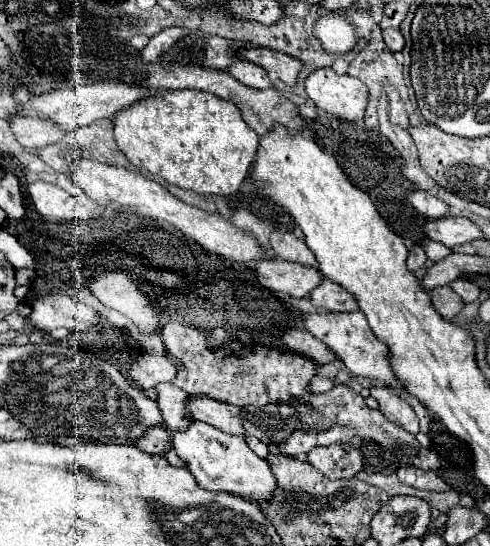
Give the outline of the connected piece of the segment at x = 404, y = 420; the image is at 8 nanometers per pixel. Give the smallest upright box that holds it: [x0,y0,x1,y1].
[370,386,418,434]

